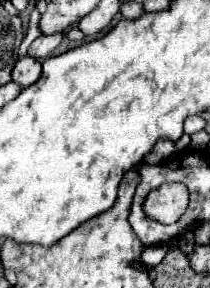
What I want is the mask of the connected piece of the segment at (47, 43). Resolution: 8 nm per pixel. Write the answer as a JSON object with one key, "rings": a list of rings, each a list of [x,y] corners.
{"rings":[[[42,34],[30,44],[28,56],[36,58],[36,60],[44,60],[54,52],[54,48],[60,44],[60,40],[62,40],[62,34],[52,34],[52,36],[44,36]]]}

